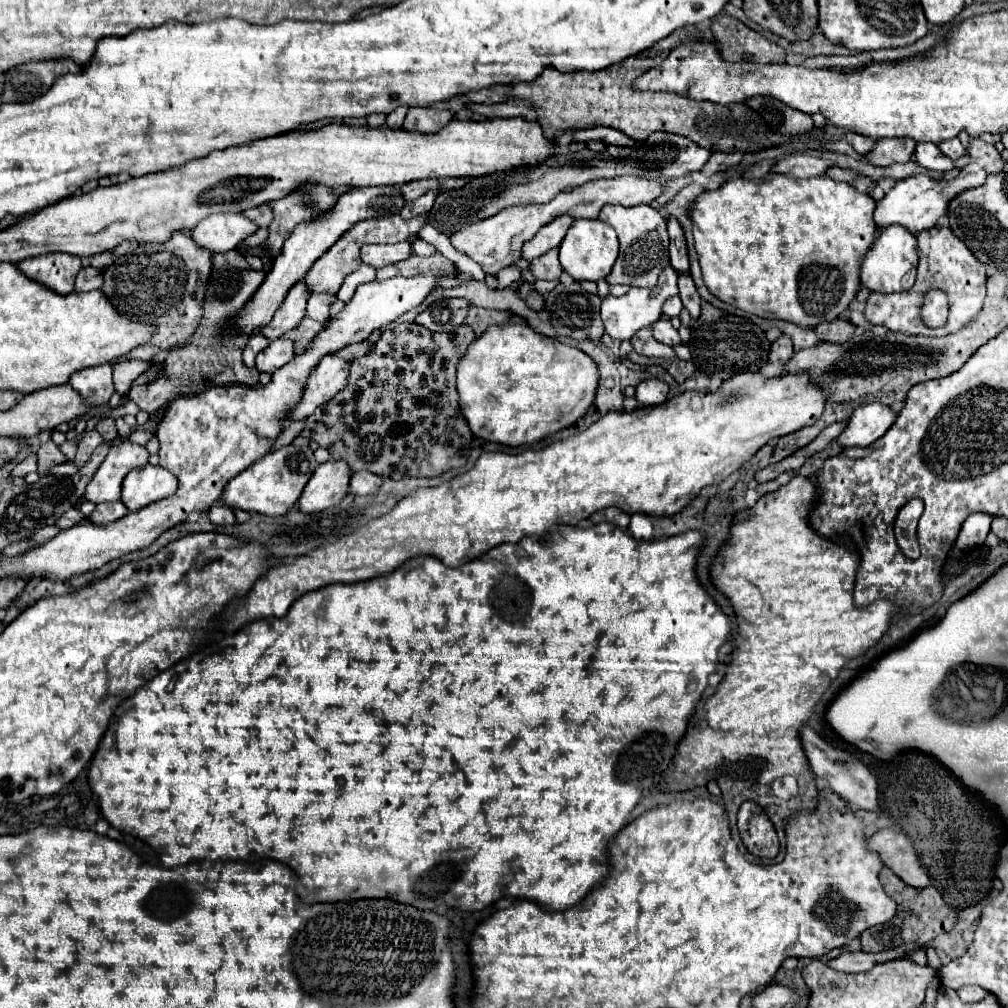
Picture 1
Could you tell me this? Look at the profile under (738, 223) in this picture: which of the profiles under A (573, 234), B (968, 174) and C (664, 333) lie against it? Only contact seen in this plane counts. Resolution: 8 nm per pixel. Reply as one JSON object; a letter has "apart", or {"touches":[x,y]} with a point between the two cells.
{"A":"apart","B":{"touches":[872,217]},"C":"apart"}

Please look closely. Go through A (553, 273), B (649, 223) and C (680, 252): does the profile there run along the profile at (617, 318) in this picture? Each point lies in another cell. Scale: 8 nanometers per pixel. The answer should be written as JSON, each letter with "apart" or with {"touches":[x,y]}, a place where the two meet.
{"A":"apart","B":{"touches":[656,281]},"C":{"touches":[673,270]}}

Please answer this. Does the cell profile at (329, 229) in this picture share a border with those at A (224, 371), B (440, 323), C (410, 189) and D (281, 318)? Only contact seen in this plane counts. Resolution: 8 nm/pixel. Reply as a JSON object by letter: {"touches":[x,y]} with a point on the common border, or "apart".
{"A":{"touches":[252,297]},"B":"apart","C":{"touches":[401,194]},"D":{"touches":[278,305]}}

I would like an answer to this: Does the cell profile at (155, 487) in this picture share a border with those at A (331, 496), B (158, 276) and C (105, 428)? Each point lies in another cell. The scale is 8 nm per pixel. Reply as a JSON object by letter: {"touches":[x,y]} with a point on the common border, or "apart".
{"A":"apart","B":"apart","C":"apart"}

